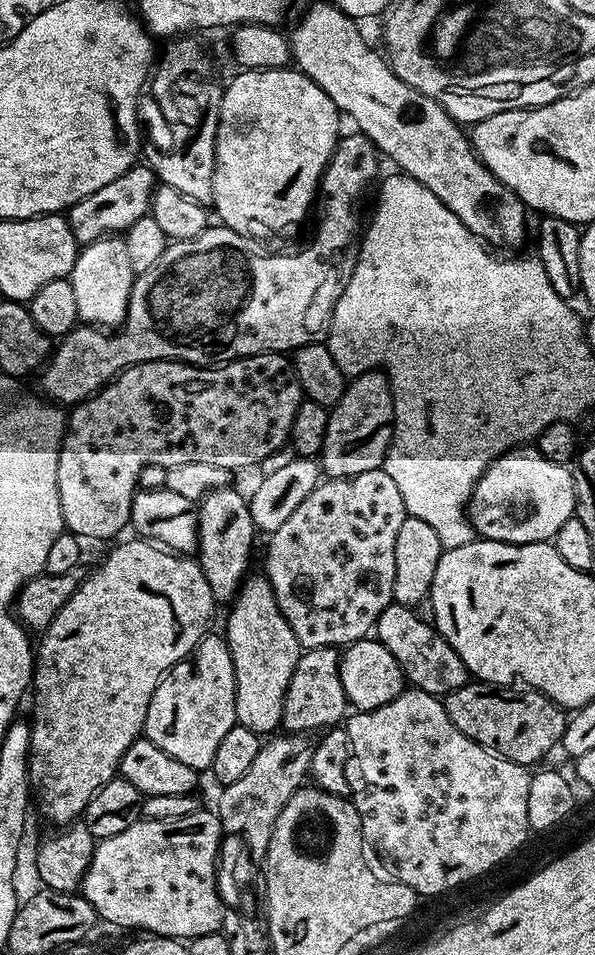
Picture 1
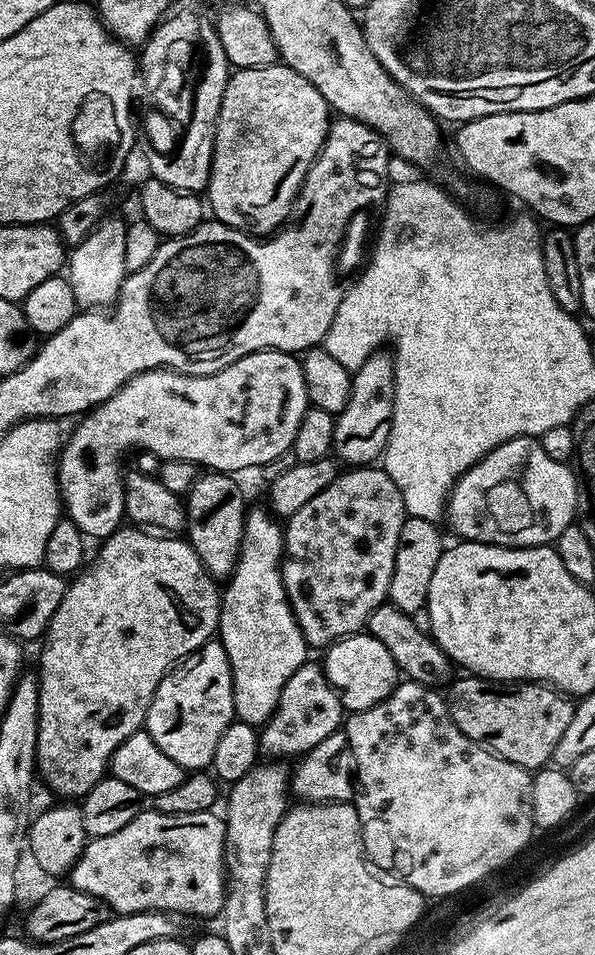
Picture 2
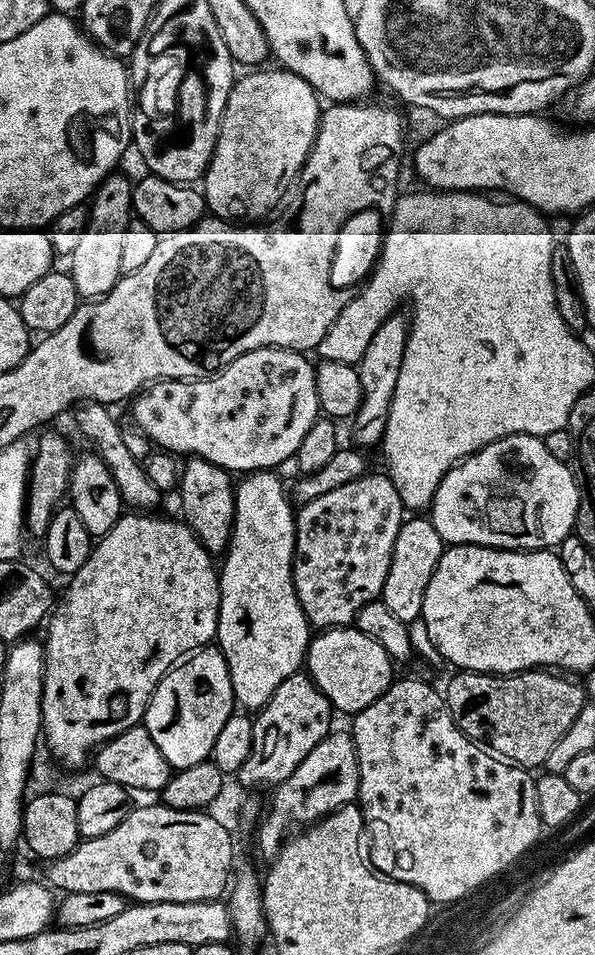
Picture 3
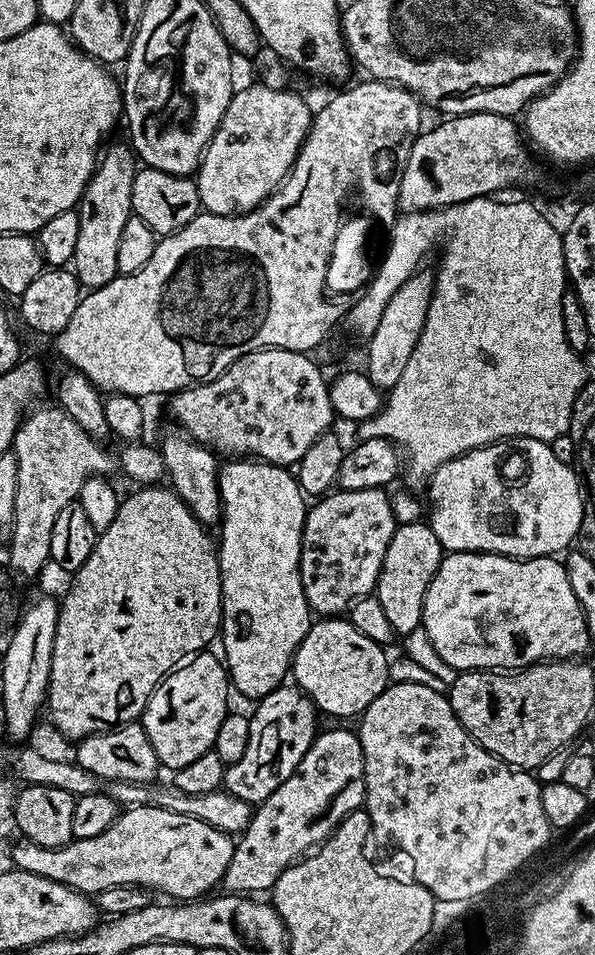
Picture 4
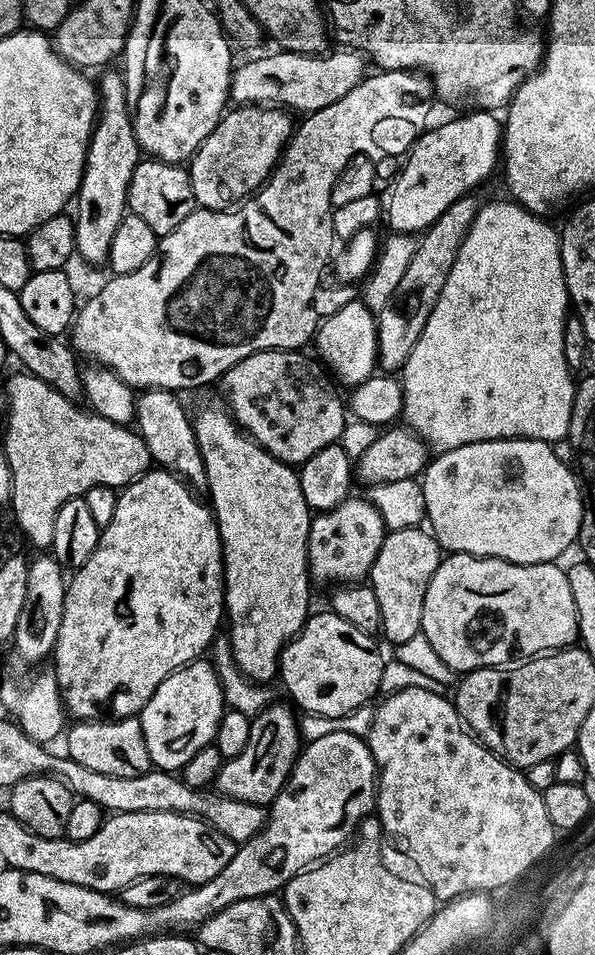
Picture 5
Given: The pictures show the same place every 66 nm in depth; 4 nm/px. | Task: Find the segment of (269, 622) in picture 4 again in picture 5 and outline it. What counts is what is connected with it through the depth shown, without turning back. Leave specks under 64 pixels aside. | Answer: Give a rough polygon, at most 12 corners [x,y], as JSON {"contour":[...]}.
{"contour":[[227,407],[192,429],[240,673],[275,681],[308,609],[297,469]]}

